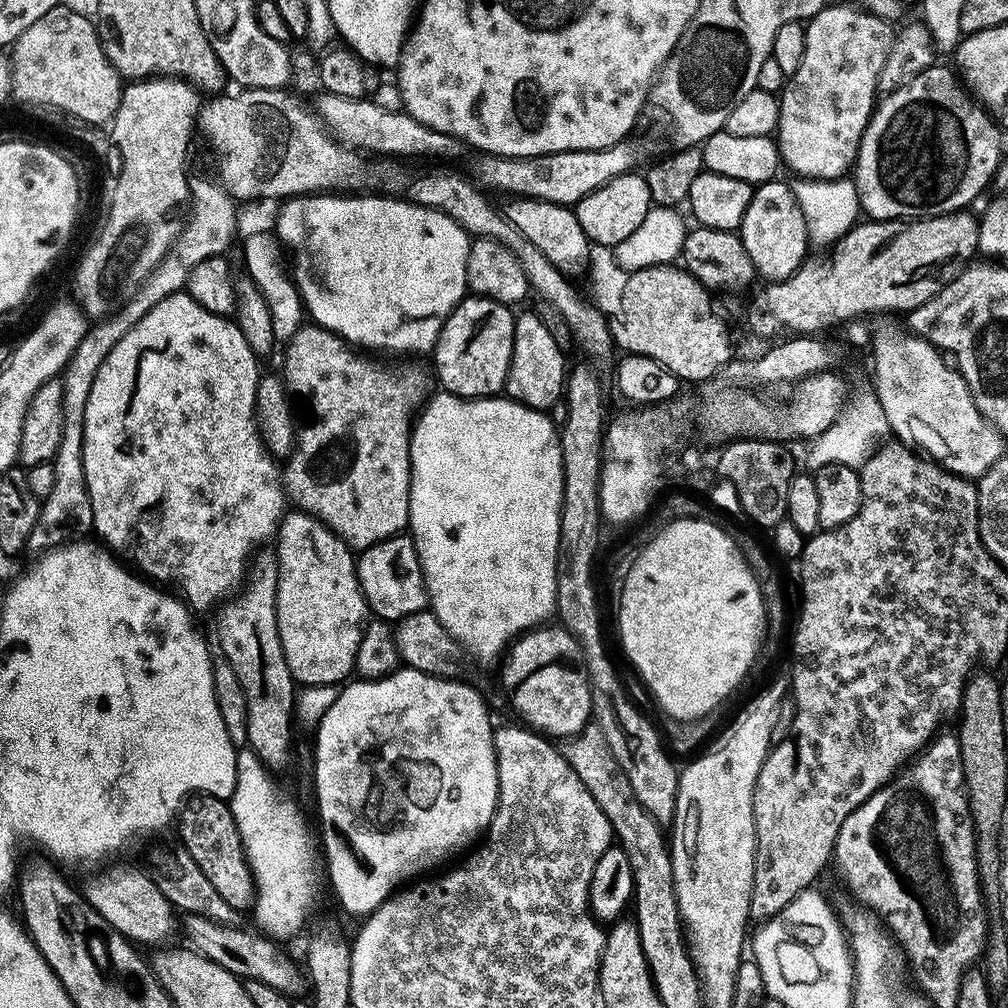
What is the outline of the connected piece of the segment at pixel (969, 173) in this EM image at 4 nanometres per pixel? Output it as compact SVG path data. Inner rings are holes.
M935 66L928 68L918 74L913 81L906 86L899 88L897 92L885 95L879 101L878 107L872 113L872 120L868 123L868 129L864 131L864 137L860 143L860 159L858 161L858 185L860 189L860 207L865 217L871 218L876 222L886 220L902 220L911 222L914 220L929 220L935 216L949 216L955 212L963 212L971 209L972 203L983 194L989 187L993 187L996 173L1000 170L1000 161L1005 155L1004 140L1001 129L998 127L991 115L970 95L967 87L962 83L961 77L955 71L951 72L948 68Z

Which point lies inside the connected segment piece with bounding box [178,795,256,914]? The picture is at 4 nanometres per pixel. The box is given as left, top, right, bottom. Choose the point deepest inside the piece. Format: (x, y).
(207, 826)

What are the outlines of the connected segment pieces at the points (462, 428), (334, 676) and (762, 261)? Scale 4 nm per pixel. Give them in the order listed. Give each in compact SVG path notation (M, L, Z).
M447 394L433 395L427 401L426 407L419 413L412 429L412 493L410 494L410 535L416 542L418 558L422 562L424 571L424 581L428 587L428 599L430 601L430 611L450 630L450 634L460 643L461 648L469 657L476 660L485 660L492 664L501 659L507 653L509 647L516 643L525 632L531 632L541 626L547 625L548 620L557 615L556 599L558 598L558 566L560 565L560 527L562 526L562 514L564 513L564 450L562 447L562 436L558 431L558 424L551 420L548 412L539 412L533 408L528 408L525 404L518 404L514 400L507 398L489 398L486 400L461 400L459 396L449 396Z
M292 510L285 515L280 524L279 533L274 541L274 551L276 553L276 562L280 565L280 577L278 578L278 630L282 634L282 650L286 650L286 662L290 666L290 674L296 679L297 685L309 688L331 688L343 685L349 679L347 676L351 677L356 671L358 646L362 646L364 630L370 620L370 609L360 585L360 576L356 573L358 560L353 549L349 548L346 541L338 538L338 534L330 531L318 518L308 516L299 510Z
M780 183L761 184L755 189L755 196L738 231L746 246L746 254L750 254L750 262L754 262L757 277L768 284L781 284L794 278L810 256L806 217L791 187Z

